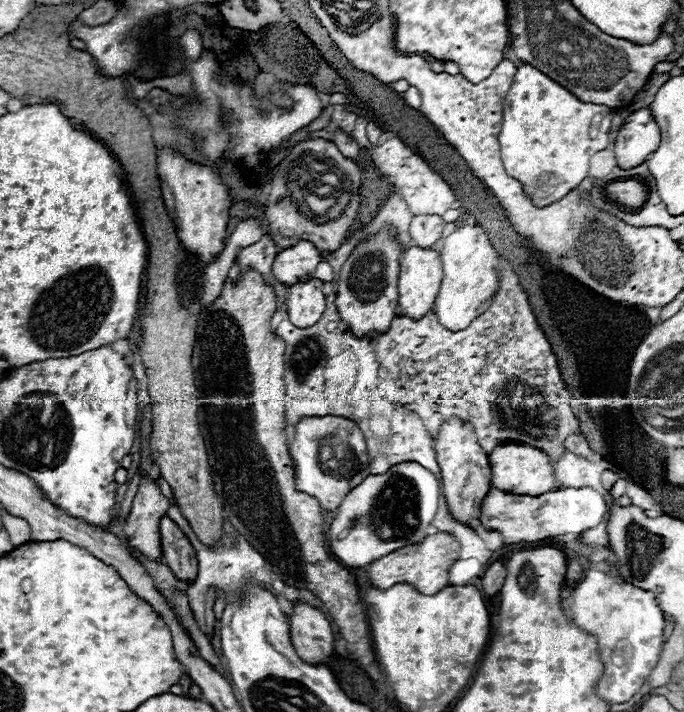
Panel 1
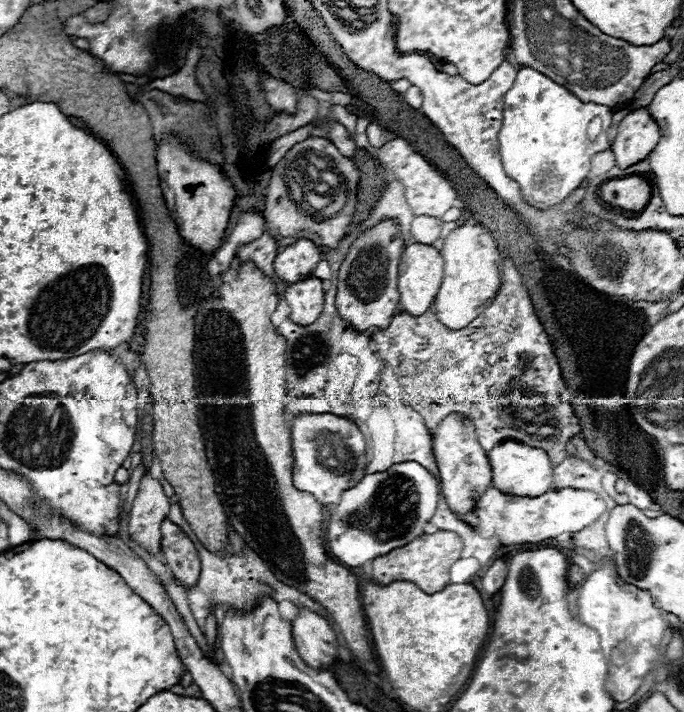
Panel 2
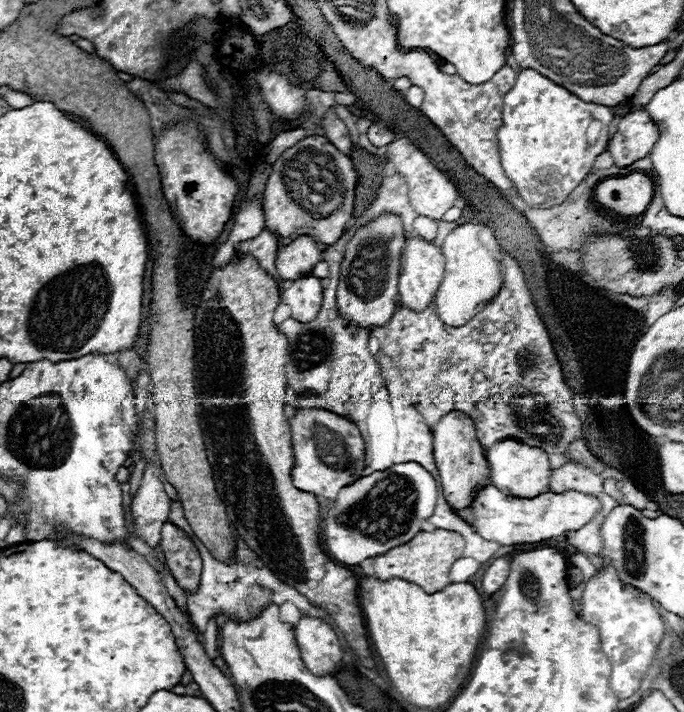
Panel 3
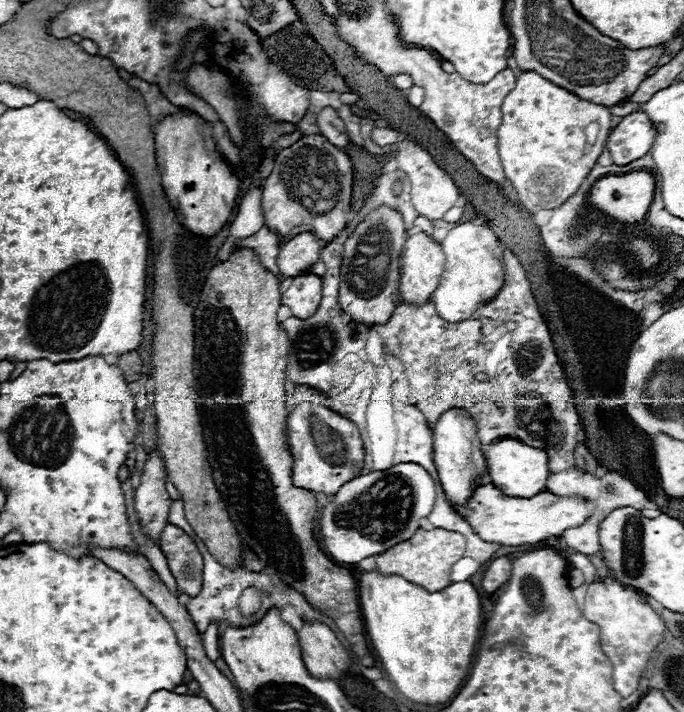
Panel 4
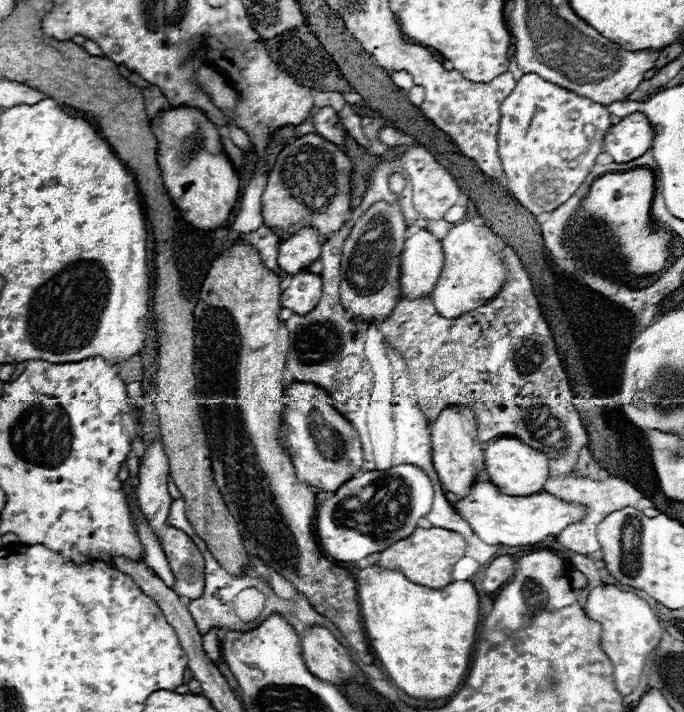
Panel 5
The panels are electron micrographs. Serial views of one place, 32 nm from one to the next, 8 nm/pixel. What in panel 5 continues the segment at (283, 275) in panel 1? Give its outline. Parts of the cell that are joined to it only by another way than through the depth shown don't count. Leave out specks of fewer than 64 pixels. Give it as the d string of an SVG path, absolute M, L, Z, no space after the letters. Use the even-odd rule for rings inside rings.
M302 228L302 232L296 232L280 244L278 266L284 274L294 276L320 258L320 248L322 238L318 236L318 232L314 228Z

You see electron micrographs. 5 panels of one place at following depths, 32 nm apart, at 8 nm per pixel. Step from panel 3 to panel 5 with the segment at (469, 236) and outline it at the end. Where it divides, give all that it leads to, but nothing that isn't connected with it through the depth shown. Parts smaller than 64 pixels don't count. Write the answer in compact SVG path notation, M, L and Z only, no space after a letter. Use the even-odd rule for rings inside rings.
M466 220L456 224L446 238L442 240L442 250L446 256L442 276L438 278L438 284L434 292L430 294L436 312L448 320L456 320L474 308L486 304L490 298L494 298L502 284L506 282L506 264L502 256L502 246L498 242L500 238L488 228L488 226L476 226L474 222Z

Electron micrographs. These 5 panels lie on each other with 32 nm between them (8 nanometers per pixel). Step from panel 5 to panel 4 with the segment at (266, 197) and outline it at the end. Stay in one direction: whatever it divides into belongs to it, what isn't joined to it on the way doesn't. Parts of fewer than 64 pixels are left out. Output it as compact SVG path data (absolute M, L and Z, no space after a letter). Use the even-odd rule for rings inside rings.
M304 136L290 148L282 150L274 162L274 170L262 190L264 222L280 236L280 242L288 242L300 232L312 232L318 240L328 244L346 228L348 216L352 212L352 184L352 160L324 136ZM304 198L322 198L332 208L320 212L314 204L304 206Z

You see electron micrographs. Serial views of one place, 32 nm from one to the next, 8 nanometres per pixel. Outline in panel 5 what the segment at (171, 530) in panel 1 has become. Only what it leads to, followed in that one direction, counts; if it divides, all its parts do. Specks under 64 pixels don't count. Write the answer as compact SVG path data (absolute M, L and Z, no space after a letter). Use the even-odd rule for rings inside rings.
M168 526L160 544L176 578L174 590L178 596L186 596L190 600L198 598L204 590L204 558L192 538L182 530Z

